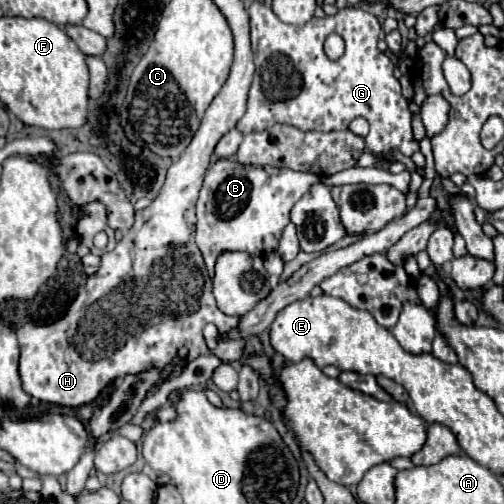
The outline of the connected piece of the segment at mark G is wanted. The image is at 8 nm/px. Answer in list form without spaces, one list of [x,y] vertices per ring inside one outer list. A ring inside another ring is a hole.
[[[252,3],[248,15],[256,73],[246,113],[236,125],[240,133],[264,131],[276,123],[286,123],[300,131],[344,131],[352,117],[366,117],[370,123],[366,147],[372,153],[384,155],[404,143],[404,155],[410,157],[418,151],[418,141],[412,133],[412,113],[402,95],[400,81],[394,77],[394,63],[376,47],[382,29],[374,15],[346,7],[332,17],[314,17],[302,27],[282,23],[262,3]],[[330,33],[338,33],[346,41],[346,51],[338,61],[330,61],[322,49]]]

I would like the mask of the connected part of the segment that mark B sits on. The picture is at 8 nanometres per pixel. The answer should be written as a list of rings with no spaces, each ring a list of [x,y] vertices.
[[[218,159],[210,165],[196,203],[196,245],[202,251],[208,275],[214,277],[216,259],[226,251],[246,251],[250,255],[278,251],[280,235],[290,223],[288,213],[292,205],[318,181],[320,177],[312,173],[252,165],[244,167],[230,159]]]

